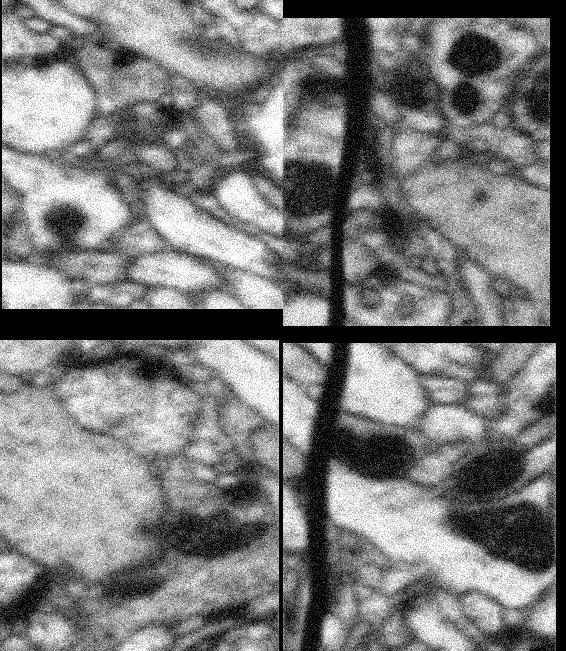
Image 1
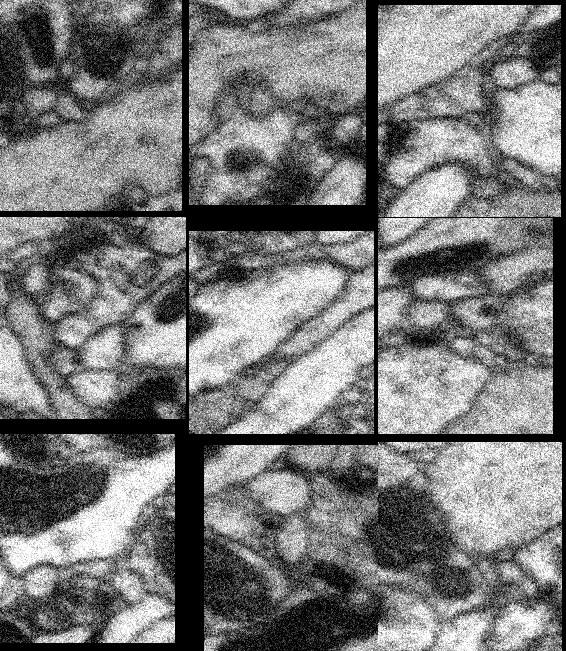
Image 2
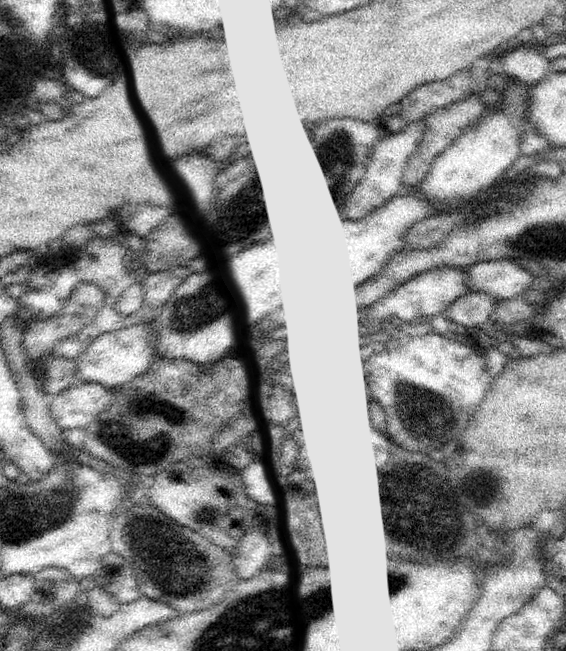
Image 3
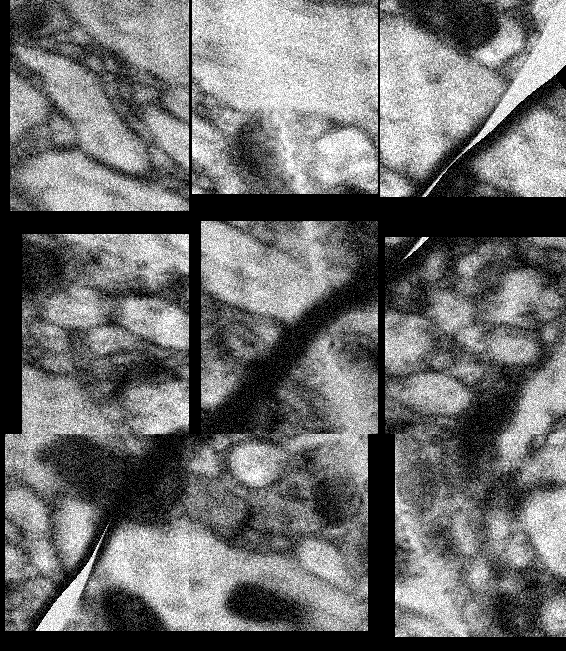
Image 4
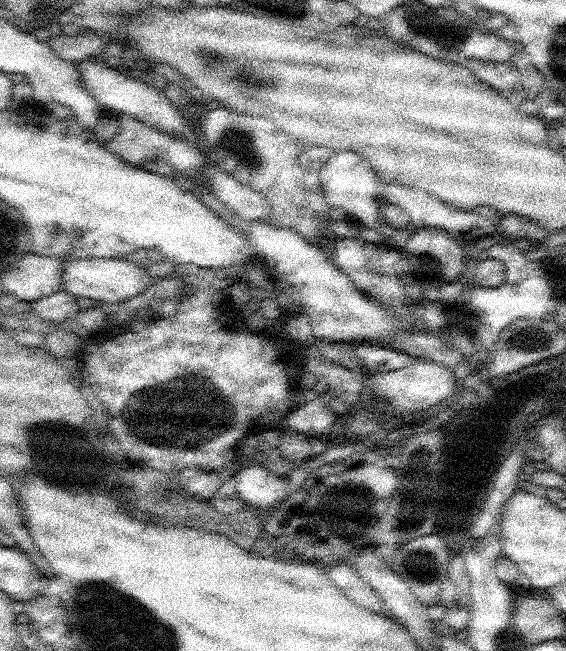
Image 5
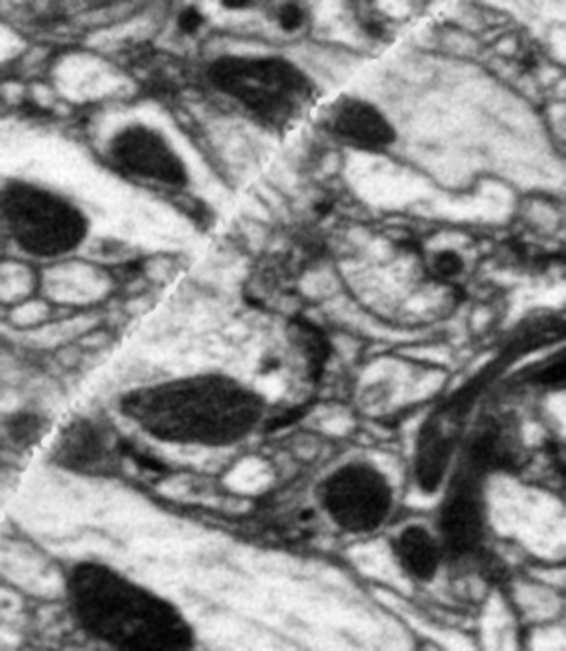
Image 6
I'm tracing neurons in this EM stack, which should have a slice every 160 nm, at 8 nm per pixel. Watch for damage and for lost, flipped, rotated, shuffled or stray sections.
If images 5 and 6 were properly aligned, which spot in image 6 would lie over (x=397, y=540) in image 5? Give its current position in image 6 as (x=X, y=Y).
(x=402, y=534)

